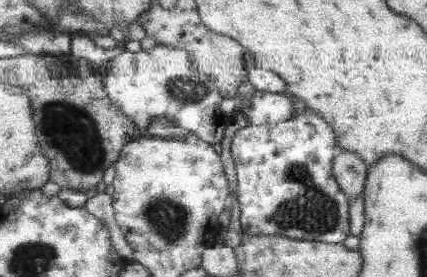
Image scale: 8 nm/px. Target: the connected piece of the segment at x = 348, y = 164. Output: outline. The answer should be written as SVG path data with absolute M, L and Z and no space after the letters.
M344 149L334 161L333 172L350 200L365 198L369 165L358 153Z

